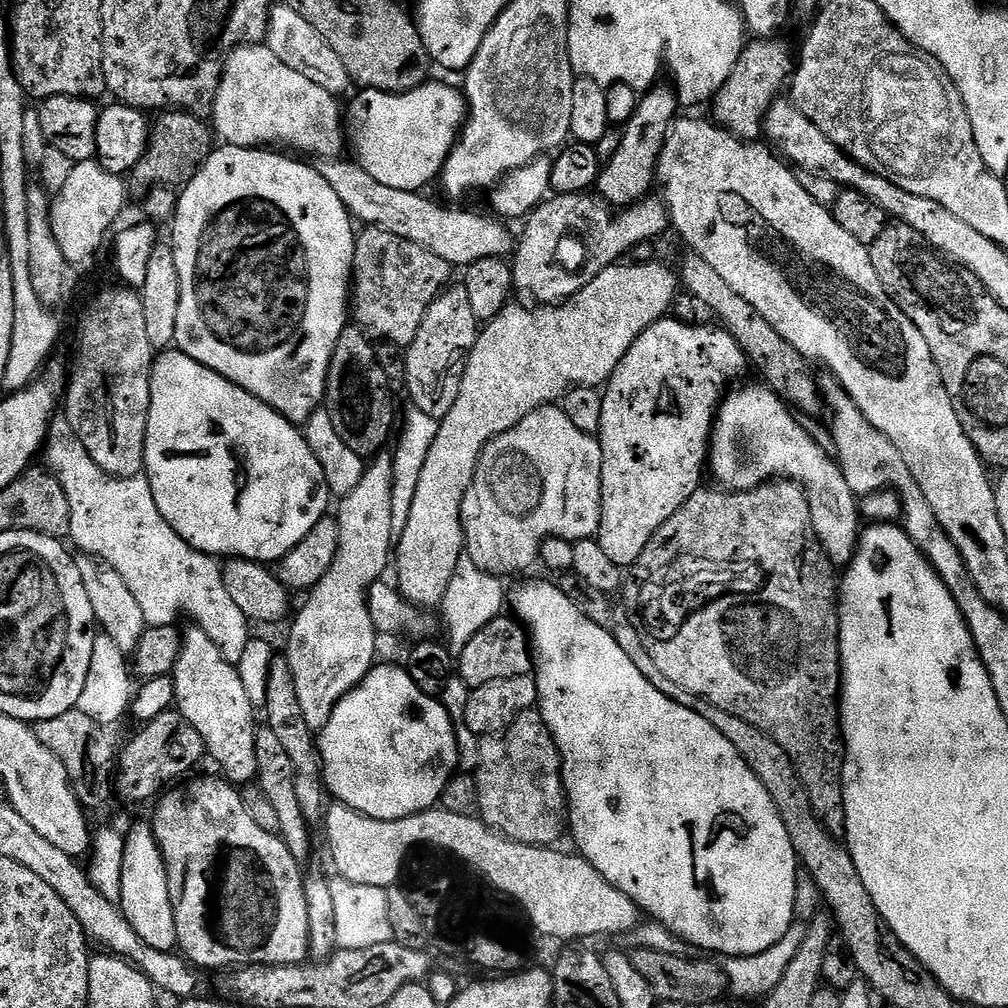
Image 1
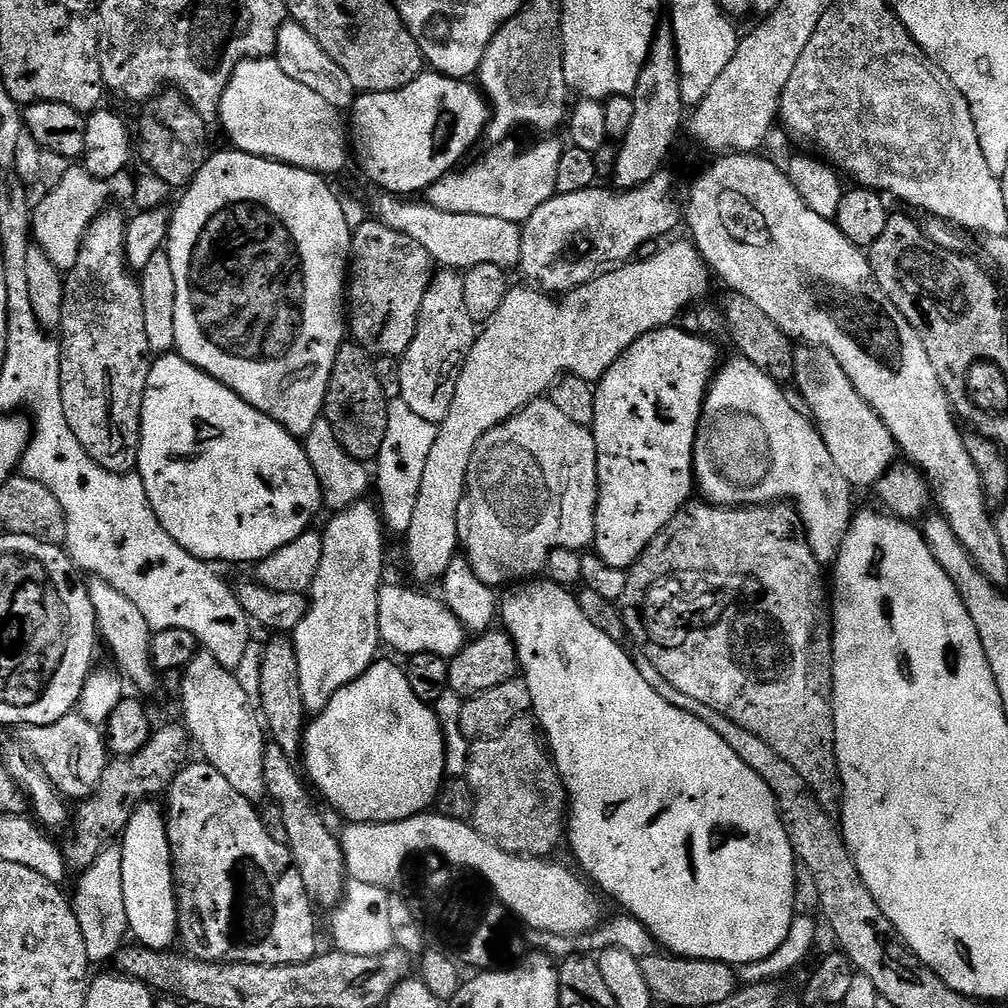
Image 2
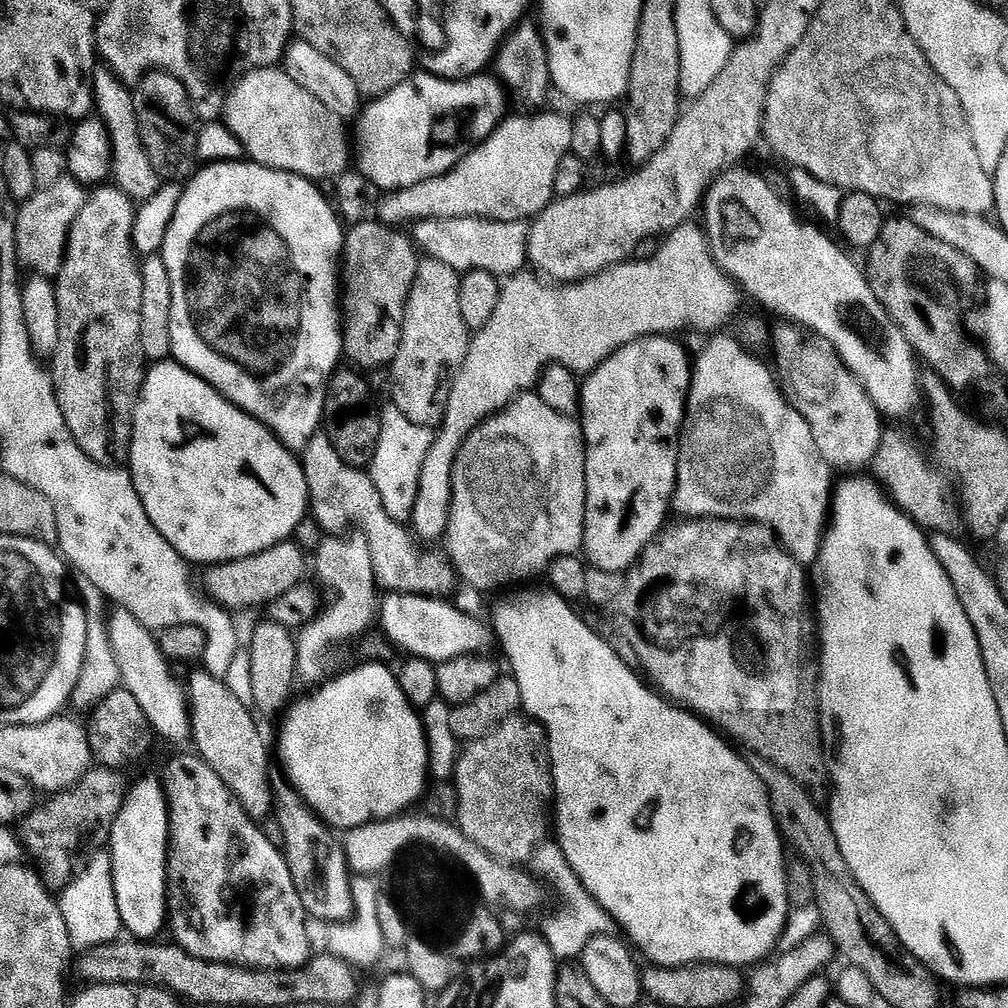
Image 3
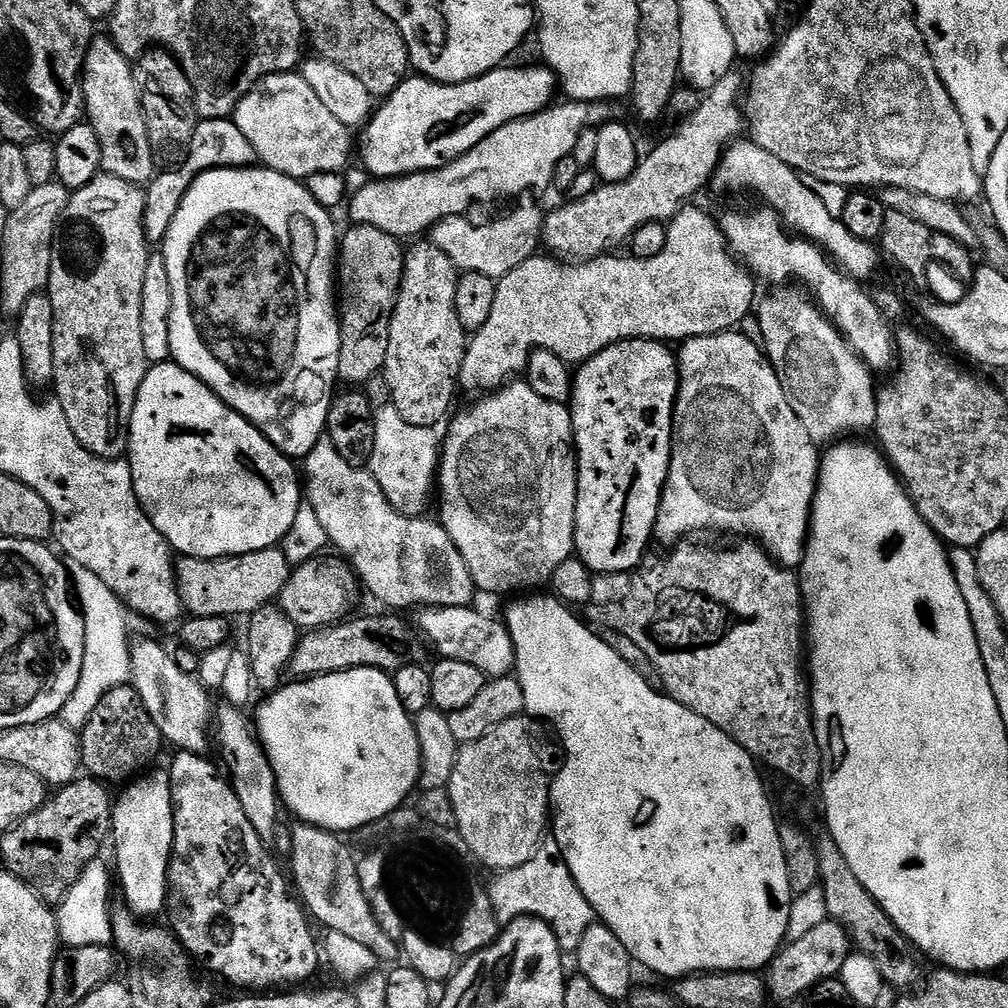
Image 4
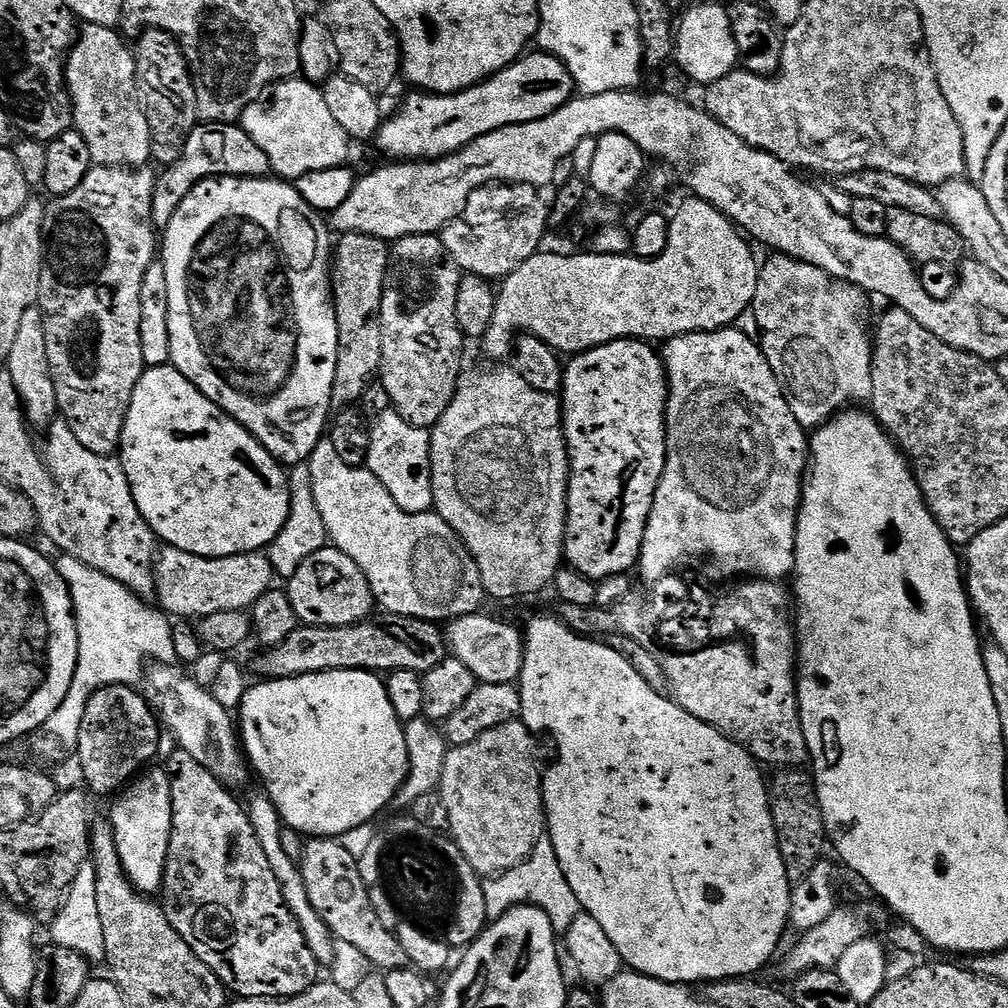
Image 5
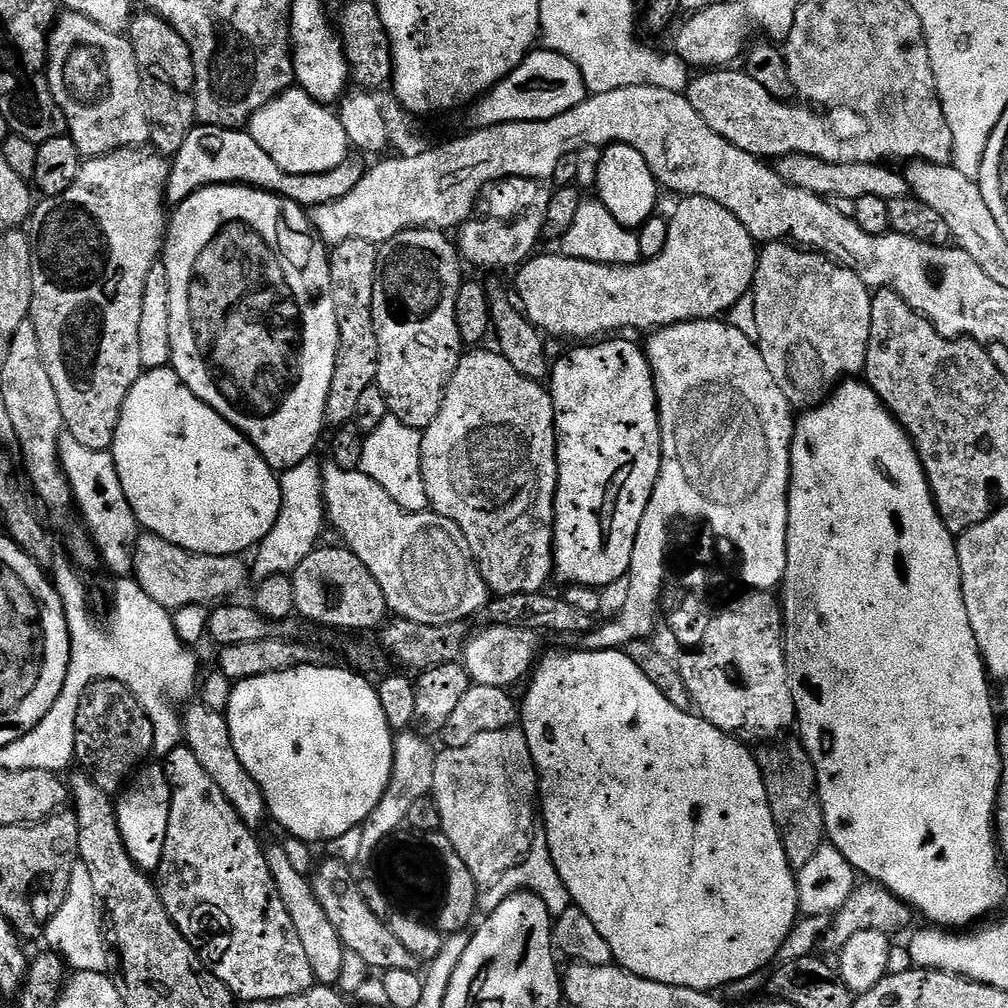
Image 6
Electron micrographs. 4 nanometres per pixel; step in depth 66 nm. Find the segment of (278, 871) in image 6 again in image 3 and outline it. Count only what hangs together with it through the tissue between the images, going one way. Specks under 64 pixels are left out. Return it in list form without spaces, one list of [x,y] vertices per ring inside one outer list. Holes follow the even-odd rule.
[[[210,670],[193,671],[186,680],[188,707],[192,713],[191,743],[196,743],[195,755],[222,778],[222,782],[234,794],[234,798],[246,810],[246,814],[257,822],[273,815],[272,778],[268,768],[269,745],[259,738],[253,709],[247,704],[238,702],[224,685],[223,679]]]

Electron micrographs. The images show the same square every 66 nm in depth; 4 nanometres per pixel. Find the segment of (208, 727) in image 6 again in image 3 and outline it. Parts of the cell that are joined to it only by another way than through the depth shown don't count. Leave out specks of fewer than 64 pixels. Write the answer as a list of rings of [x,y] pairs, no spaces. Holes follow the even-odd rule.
[[[116,608],[106,622],[108,640],[118,663],[121,685],[142,707],[153,733],[164,740],[185,740],[192,734],[192,713],[185,685],[172,676],[172,664],[160,650],[153,629],[144,628],[125,608]]]

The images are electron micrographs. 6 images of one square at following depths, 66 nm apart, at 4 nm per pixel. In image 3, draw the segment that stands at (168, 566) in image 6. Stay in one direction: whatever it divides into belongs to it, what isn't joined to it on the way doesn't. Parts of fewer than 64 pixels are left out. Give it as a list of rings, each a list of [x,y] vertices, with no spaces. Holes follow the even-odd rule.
[[[287,540],[256,555],[251,555],[250,558],[211,565],[205,571],[207,572],[204,576],[205,595],[213,603],[234,612],[242,608],[260,605],[263,607],[272,603],[284,593],[299,587],[301,583],[299,576],[296,575],[296,568],[292,565],[292,548],[294,549],[293,543]]]

